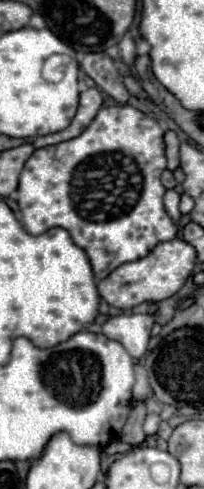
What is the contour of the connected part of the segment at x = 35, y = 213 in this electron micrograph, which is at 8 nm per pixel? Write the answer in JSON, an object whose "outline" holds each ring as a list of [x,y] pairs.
{"outline":[[[108,106],[98,110],[92,124],[78,138],[34,150],[20,174],[20,186],[16,190],[24,230],[28,234],[44,234],[56,226],[68,230],[74,244],[88,254],[98,280],[104,280],[124,262],[146,258],[156,244],[176,238],[178,228],[162,204],[166,192],[160,182],[166,170],[164,134],[166,130],[154,118],[136,108]]]}

